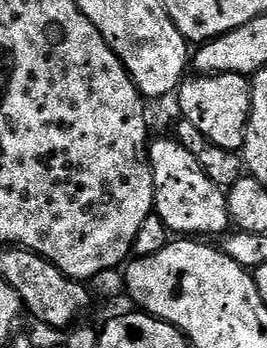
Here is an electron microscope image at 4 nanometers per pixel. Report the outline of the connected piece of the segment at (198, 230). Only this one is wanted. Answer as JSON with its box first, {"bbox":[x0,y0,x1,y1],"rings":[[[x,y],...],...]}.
{"bbox":[148,138,233,238],"rings":[[[174,138],[153,139],[148,145],[148,165],[152,168],[154,182],[154,214],[162,218],[162,222],[166,222],[169,233],[179,234],[184,238],[220,238],[233,227],[225,189],[214,186],[214,182],[206,178],[202,166],[198,166],[198,162],[190,154],[190,150],[186,150],[186,146],[182,146]]]}

